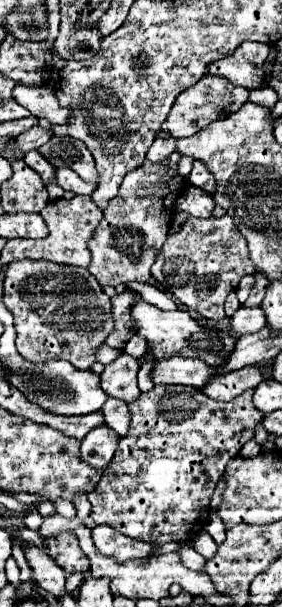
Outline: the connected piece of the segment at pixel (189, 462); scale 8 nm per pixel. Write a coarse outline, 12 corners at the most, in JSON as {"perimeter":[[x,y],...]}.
{"perimeter":[[168,384],[128,402],[90,518],[154,546],[208,526],[264,414]]}

